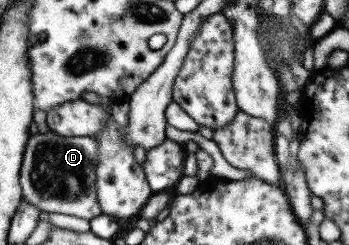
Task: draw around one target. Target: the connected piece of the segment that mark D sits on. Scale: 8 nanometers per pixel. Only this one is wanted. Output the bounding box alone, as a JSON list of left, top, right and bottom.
[19,133,102,221]

